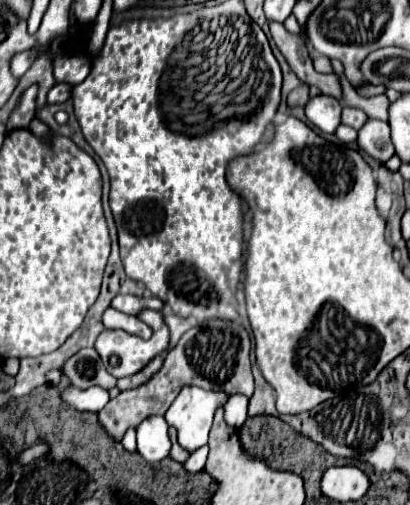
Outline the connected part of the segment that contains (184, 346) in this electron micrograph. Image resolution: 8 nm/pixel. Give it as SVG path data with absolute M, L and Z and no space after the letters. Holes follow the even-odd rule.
M213 319L213 321L197 323L187 333L181 335L179 343L167 353L165 361L159 355L139 373L119 379L117 389L123 393L119 393L115 399L111 399L103 407L103 411L99 413L99 421L103 423L103 427L107 429L107 433L111 437L121 441L127 427L137 427L149 415L165 415L169 405L175 401L175 397L187 383L203 387L203 389L213 389L213 391L245 393L247 397L251 397L253 395L253 375L251 375L249 349L251 349L249 333L237 321ZM203 351L205 351L205 361L203 361ZM149 377L153 377L153 379L149 381ZM127 389L131 389L131 391L127 391Z

